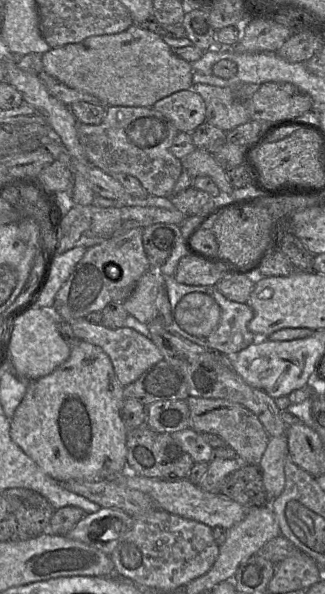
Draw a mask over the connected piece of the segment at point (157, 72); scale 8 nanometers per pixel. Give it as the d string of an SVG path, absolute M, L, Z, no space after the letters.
M132 24L120 33L92 36L79 43L51 48L42 58L46 73L70 88L94 95L105 106L152 107L160 99L177 91L192 89L194 85L191 63L177 56L161 36L140 24Z

